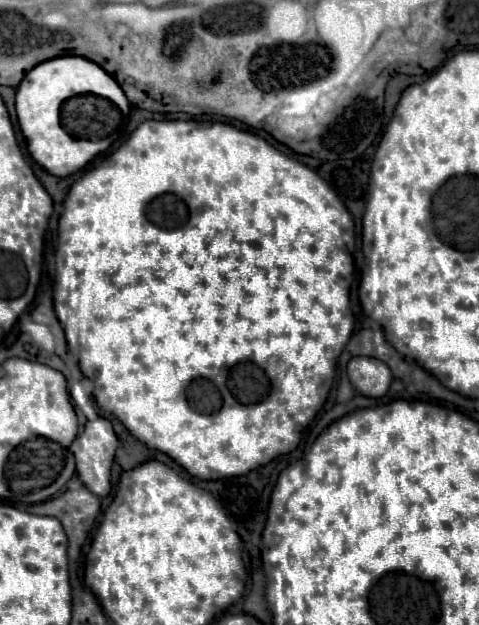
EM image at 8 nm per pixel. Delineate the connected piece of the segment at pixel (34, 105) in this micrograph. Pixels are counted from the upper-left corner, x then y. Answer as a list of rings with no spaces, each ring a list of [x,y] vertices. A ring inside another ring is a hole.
[[[65,56],[65,58],[51,58],[49,62],[37,64],[27,76],[21,80],[17,88],[17,120],[23,136],[27,138],[27,148],[33,160],[43,166],[49,174],[65,178],[77,170],[81,170],[87,162],[91,162],[97,154],[111,148],[111,144],[121,134],[131,104],[121,90],[121,86],[95,62],[83,56]]]

